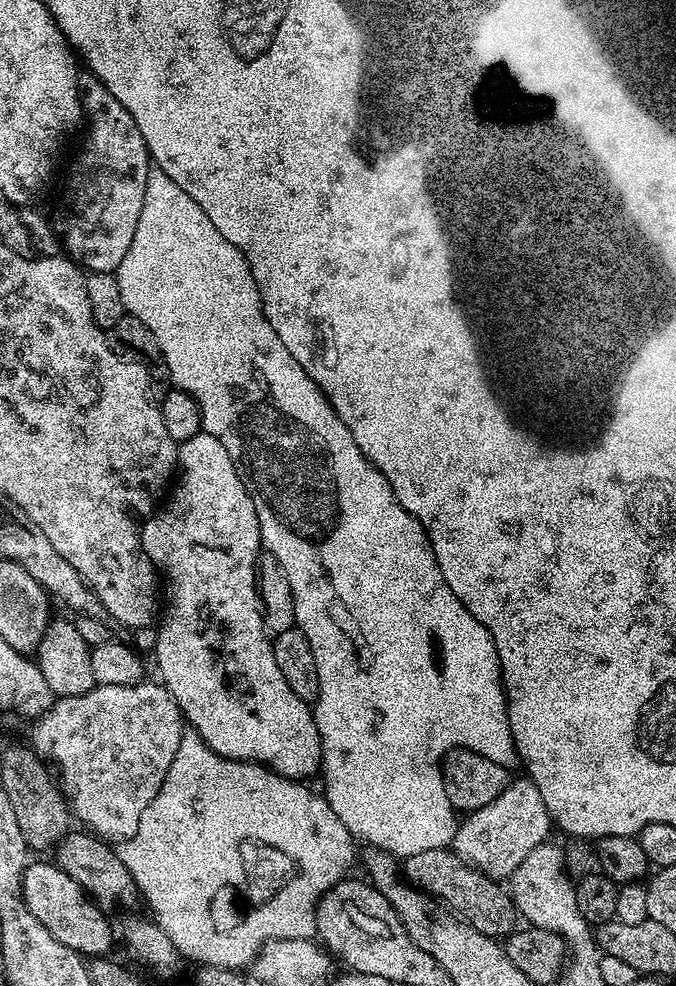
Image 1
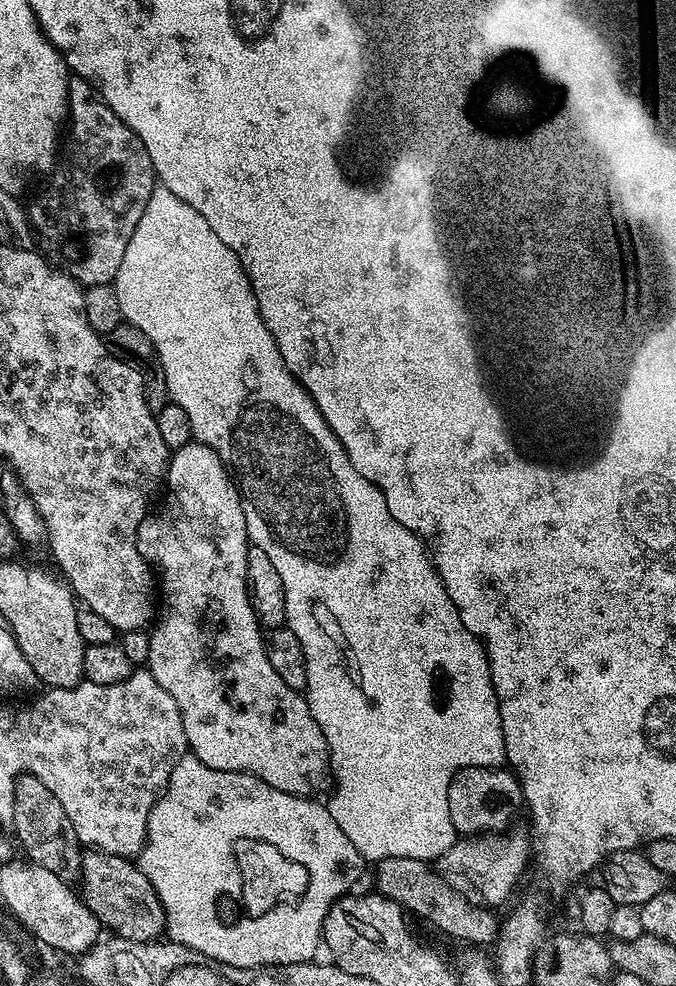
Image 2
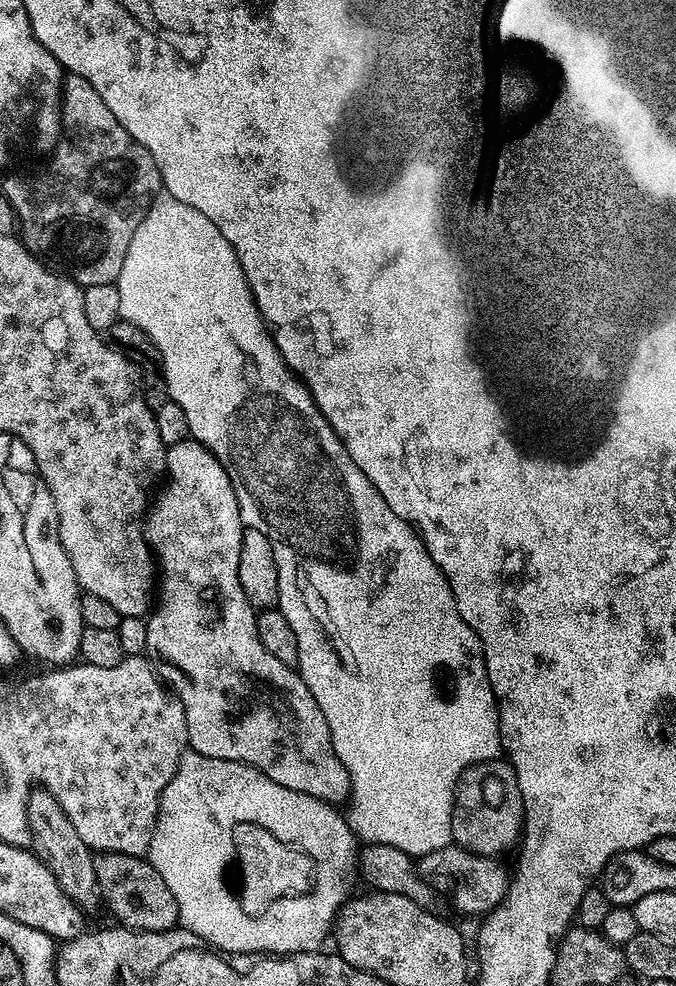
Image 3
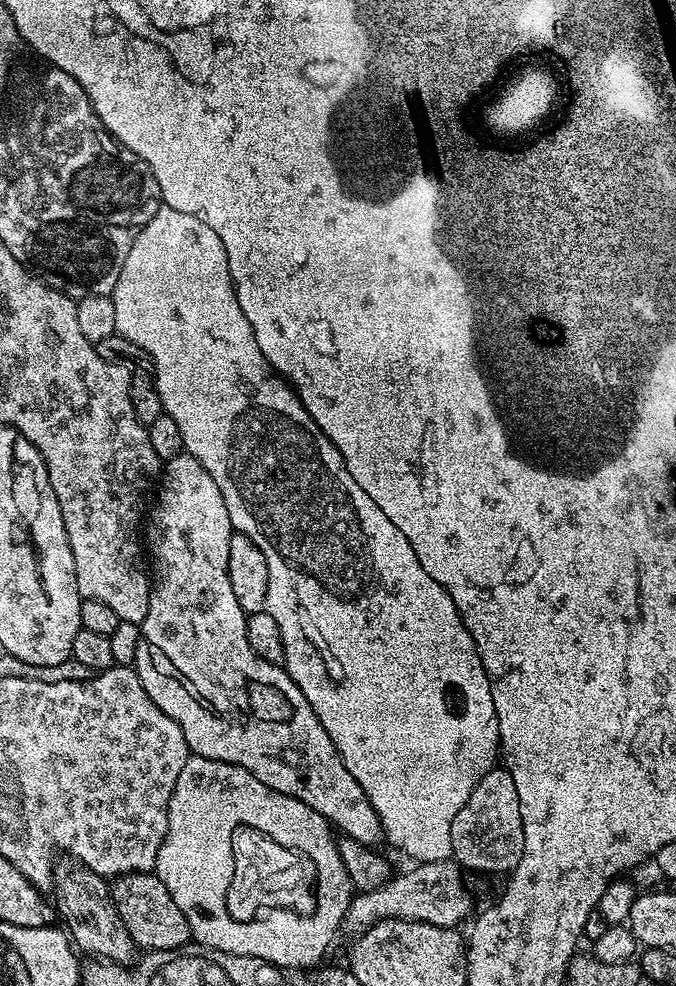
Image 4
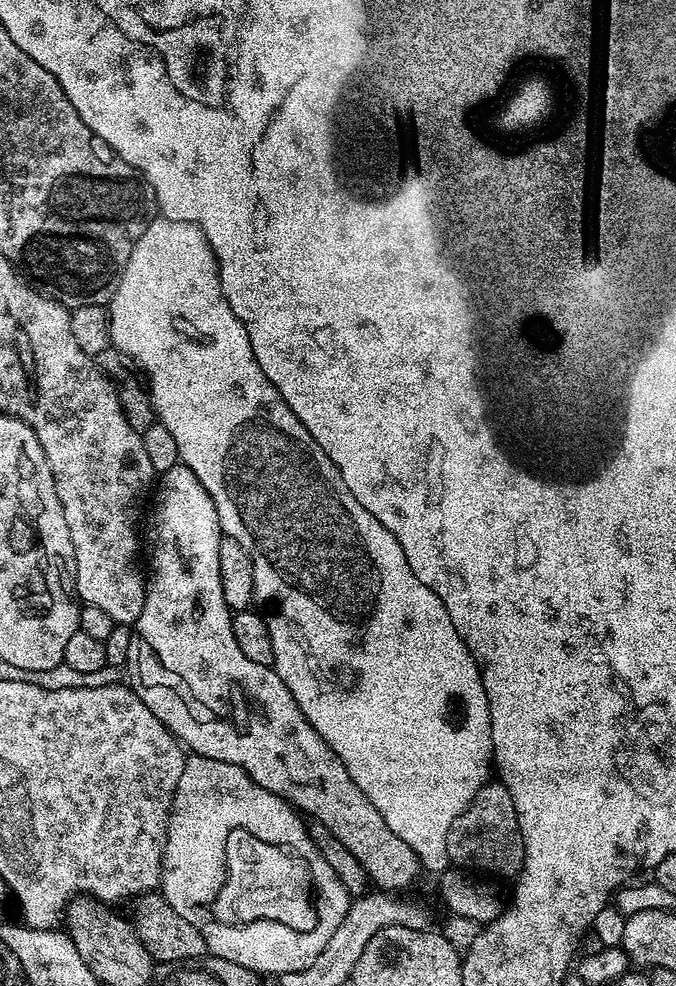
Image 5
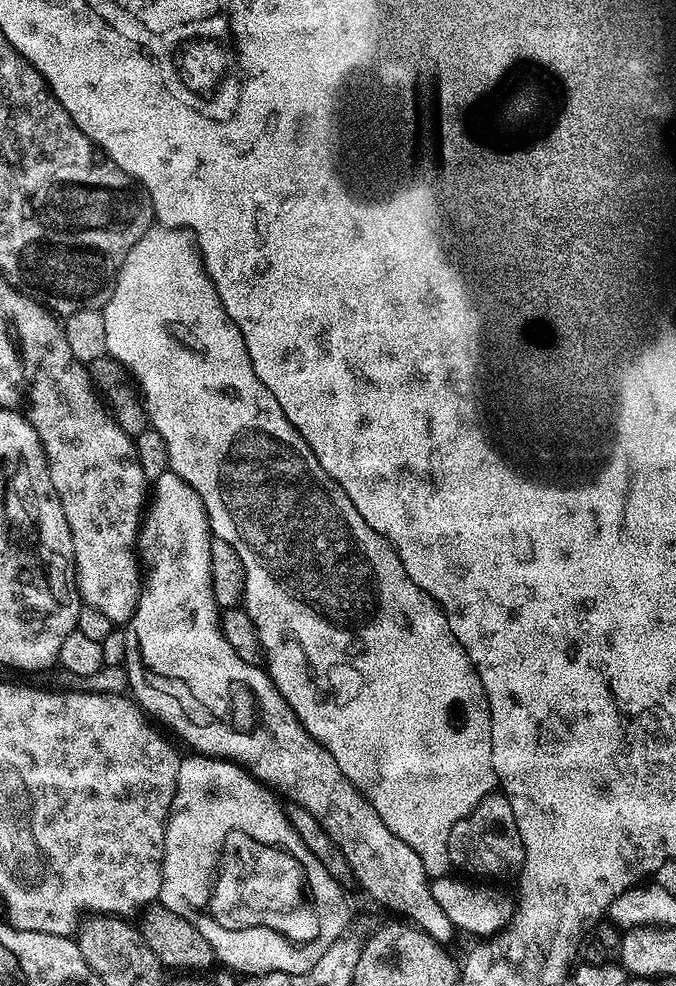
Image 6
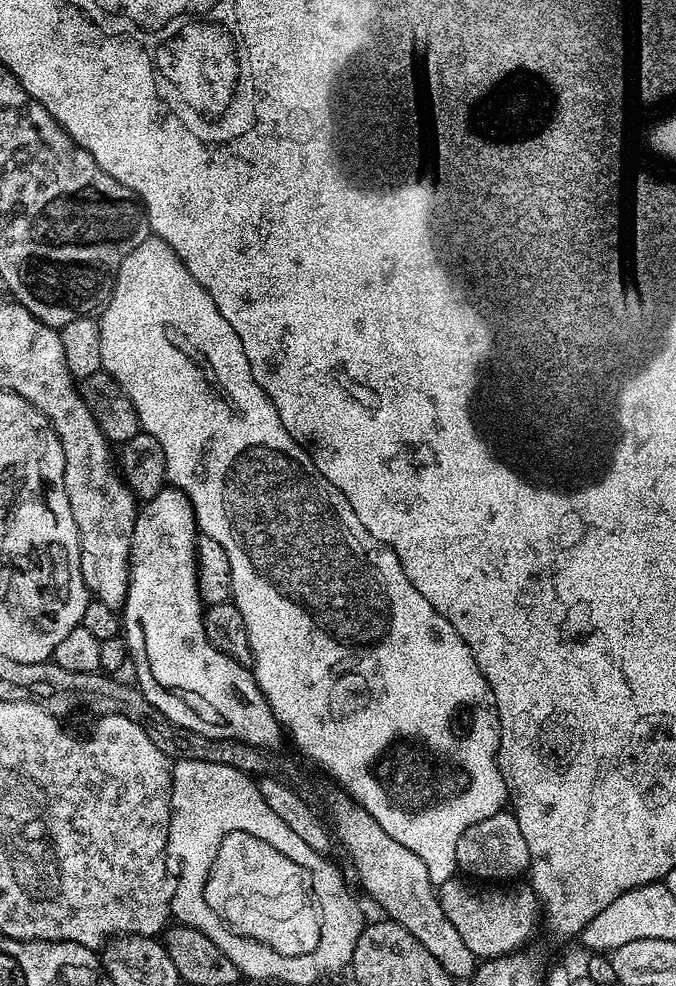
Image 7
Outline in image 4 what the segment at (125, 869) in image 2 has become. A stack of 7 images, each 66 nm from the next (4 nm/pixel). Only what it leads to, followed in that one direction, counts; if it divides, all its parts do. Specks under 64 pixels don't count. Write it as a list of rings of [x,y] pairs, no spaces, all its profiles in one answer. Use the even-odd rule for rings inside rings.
[[[151,871],[126,873],[115,877],[110,884],[110,895],[137,949],[172,954],[180,950],[176,948],[192,940],[186,914],[178,910],[178,902],[170,898],[170,890],[166,890],[159,876]]]

